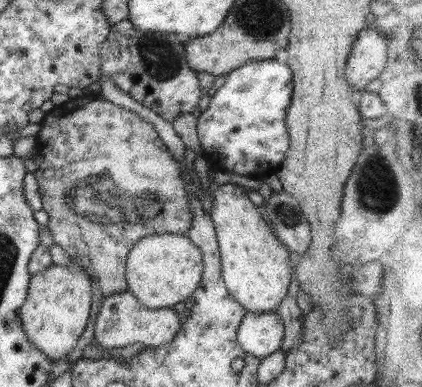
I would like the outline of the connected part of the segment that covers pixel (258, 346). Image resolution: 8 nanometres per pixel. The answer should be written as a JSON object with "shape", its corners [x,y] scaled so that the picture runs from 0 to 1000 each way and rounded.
{"shape":[[[585,806],[562,876],[590,917],[623,928],[664,904],[673,858],[668,824],[652,806]]]}

